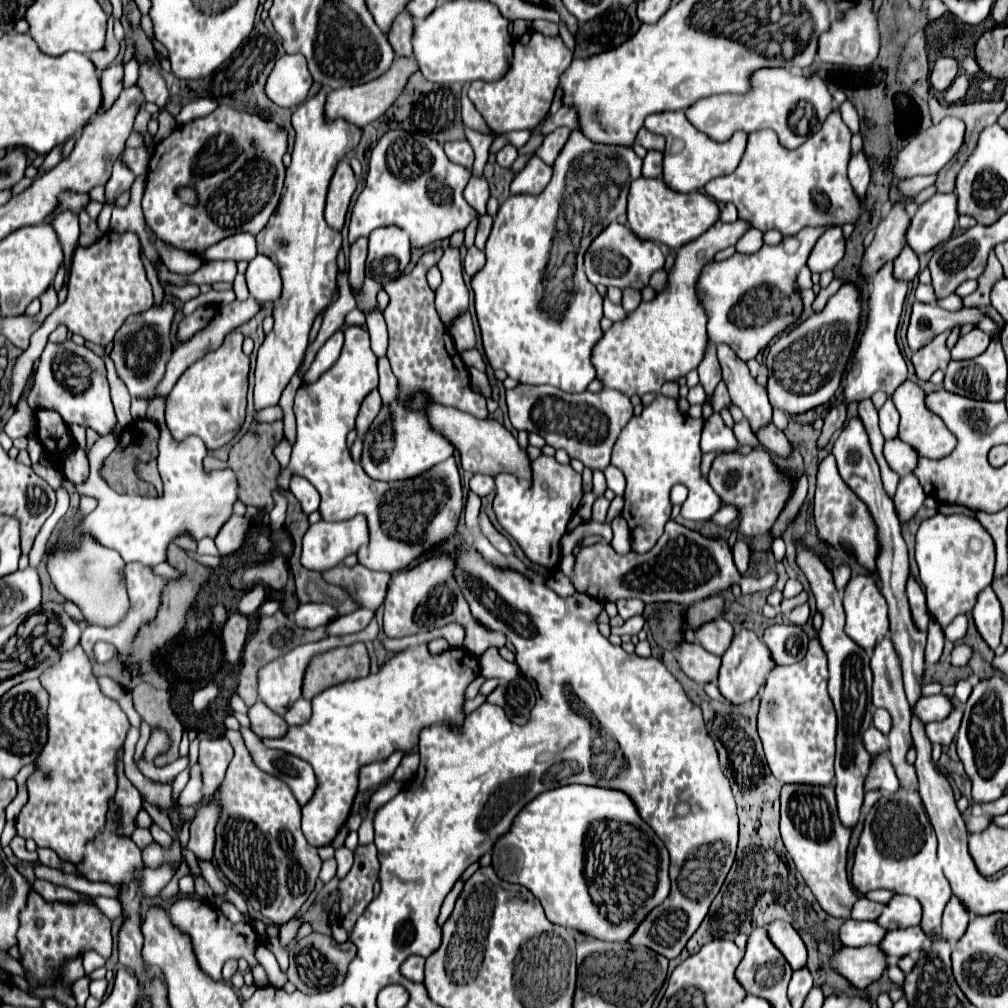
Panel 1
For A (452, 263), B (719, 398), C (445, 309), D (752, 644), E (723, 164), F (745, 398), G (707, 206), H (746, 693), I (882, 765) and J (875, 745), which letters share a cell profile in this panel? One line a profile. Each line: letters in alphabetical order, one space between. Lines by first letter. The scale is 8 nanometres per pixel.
A C
B
D H
E
F
G
I
J

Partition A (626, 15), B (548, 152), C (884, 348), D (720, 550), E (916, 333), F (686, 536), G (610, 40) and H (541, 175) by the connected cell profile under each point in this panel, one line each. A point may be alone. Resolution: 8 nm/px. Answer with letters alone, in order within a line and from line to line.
A G
B
C
D F
E
H

